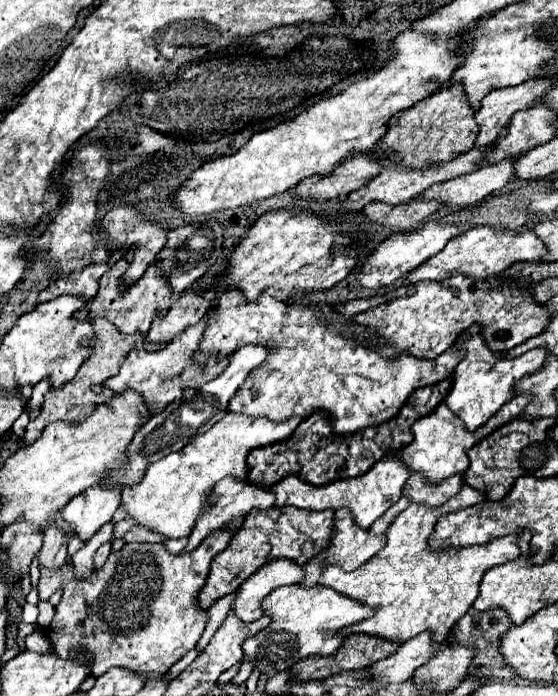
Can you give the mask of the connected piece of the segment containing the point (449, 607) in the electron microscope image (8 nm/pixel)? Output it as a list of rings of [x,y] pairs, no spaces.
[[[464,485],[460,493],[448,499],[444,505],[430,509],[424,505],[408,505],[386,529],[386,547],[372,557],[372,561],[364,563],[352,573],[340,571],[336,565],[328,565],[322,571],[318,585],[330,587],[350,599],[356,599],[376,613],[356,625],[344,627],[338,635],[374,635],[386,641],[404,643],[418,633],[430,631],[434,643],[442,643],[450,633],[452,625],[470,609],[474,599],[478,597],[478,587],[484,573],[496,565],[512,561],[520,555],[516,545],[518,533],[494,539],[486,545],[472,545],[462,549],[440,549],[434,551],[428,545],[428,537],[436,527],[436,521],[450,511],[460,511],[474,503],[482,503],[484,497],[480,491]]]

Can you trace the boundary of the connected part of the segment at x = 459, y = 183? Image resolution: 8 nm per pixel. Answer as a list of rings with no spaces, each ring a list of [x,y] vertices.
[[[514,157],[504,159],[496,165],[484,165],[472,173],[460,175],[452,181],[438,183],[428,187],[424,193],[418,195],[418,199],[424,201],[440,201],[450,207],[468,207],[480,203],[486,195],[500,191],[514,175]]]

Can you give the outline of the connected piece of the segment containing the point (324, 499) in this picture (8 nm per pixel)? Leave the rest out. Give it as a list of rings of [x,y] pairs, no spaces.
[[[390,453],[388,457],[378,461],[368,473],[364,473],[356,479],[340,479],[336,483],[322,485],[322,487],[314,487],[306,481],[300,481],[294,475],[288,475],[282,481],[278,481],[276,485],[272,485],[272,493],[276,493],[274,507],[292,505],[292,507],[302,507],[302,509],[312,509],[312,511],[324,511],[324,509],[336,511],[336,509],[344,507],[352,513],[352,517],[360,529],[368,529],[388,507],[392,507],[400,499],[402,487],[404,487],[408,475],[410,475],[410,471],[400,461],[398,453]]]

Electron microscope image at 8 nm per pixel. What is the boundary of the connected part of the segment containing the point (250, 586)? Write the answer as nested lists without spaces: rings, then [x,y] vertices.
[[[274,559],[270,563],[266,563],[262,569],[258,569],[252,577],[248,577],[238,593],[234,603],[230,605],[230,609],[244,621],[244,623],[252,623],[256,619],[260,619],[258,615],[254,615],[256,607],[260,607],[260,601],[274,589],[280,585],[292,585],[298,583],[304,577],[304,571],[300,565],[296,565],[294,561],[288,559]]]

